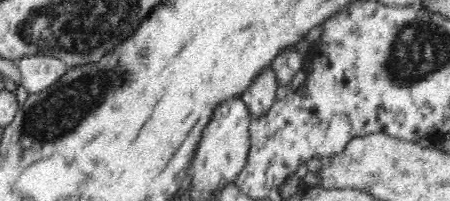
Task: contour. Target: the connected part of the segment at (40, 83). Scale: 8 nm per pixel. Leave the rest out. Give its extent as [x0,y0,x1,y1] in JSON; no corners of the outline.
[16,55,68,94]

